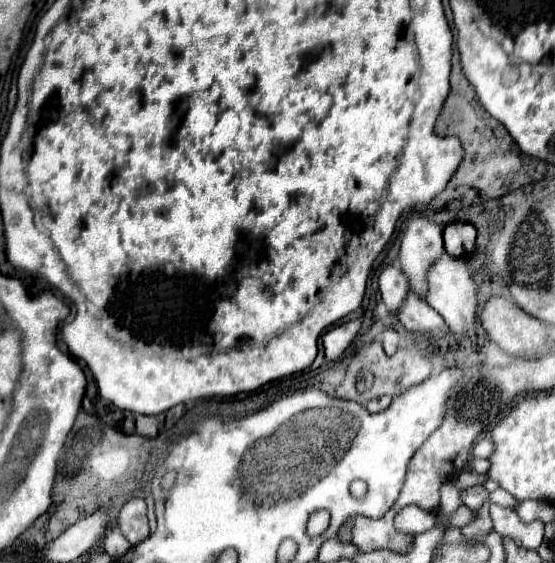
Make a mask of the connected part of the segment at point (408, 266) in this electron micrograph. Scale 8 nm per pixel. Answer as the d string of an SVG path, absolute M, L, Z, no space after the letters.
M414 215L402 237L400 265L402 273L408 277L410 291L420 299L424 299L428 293L426 275L430 271L430 265L442 253L444 253L442 229L436 223L420 215Z

